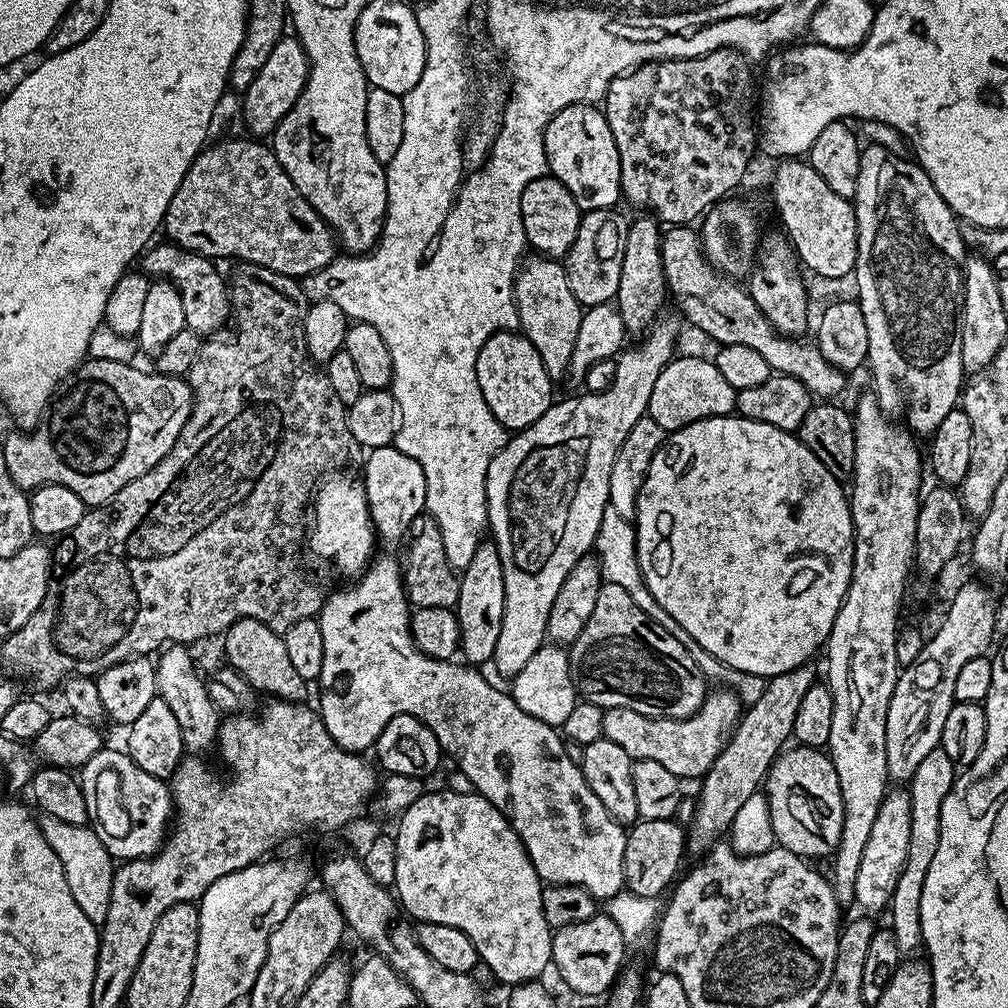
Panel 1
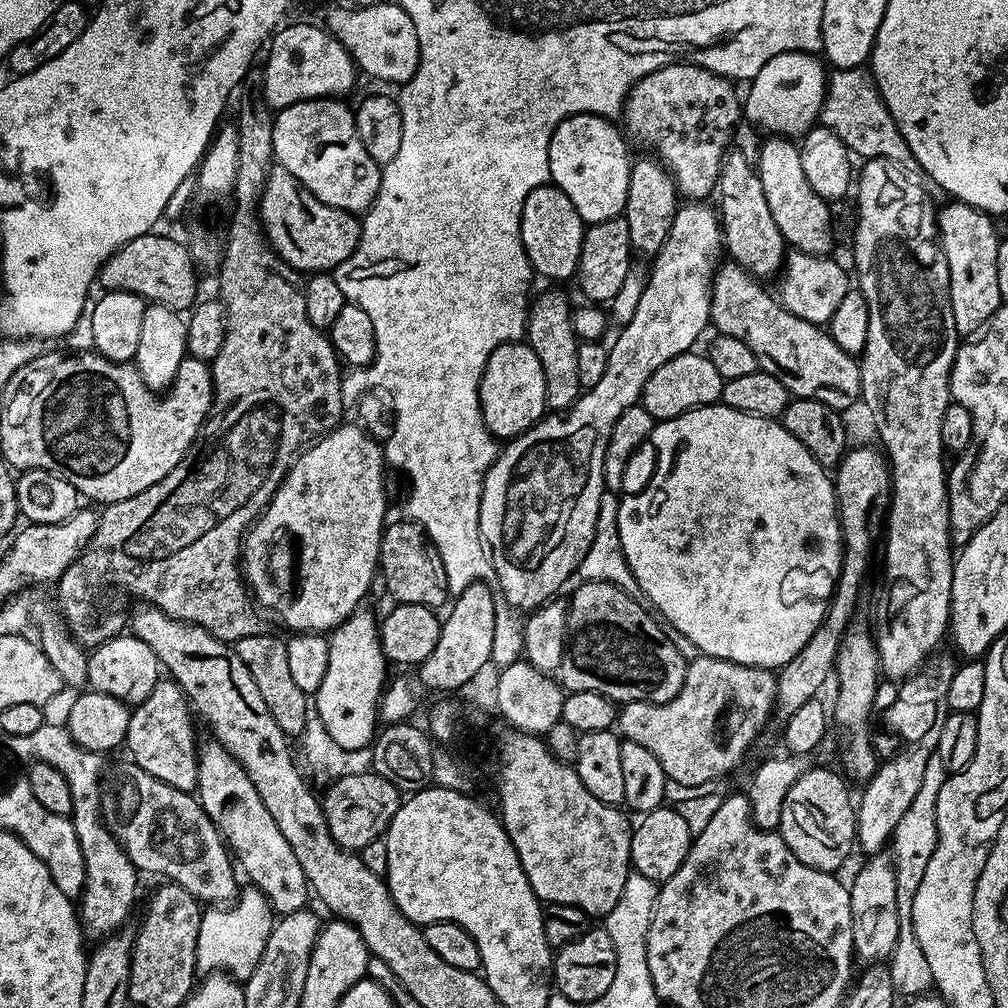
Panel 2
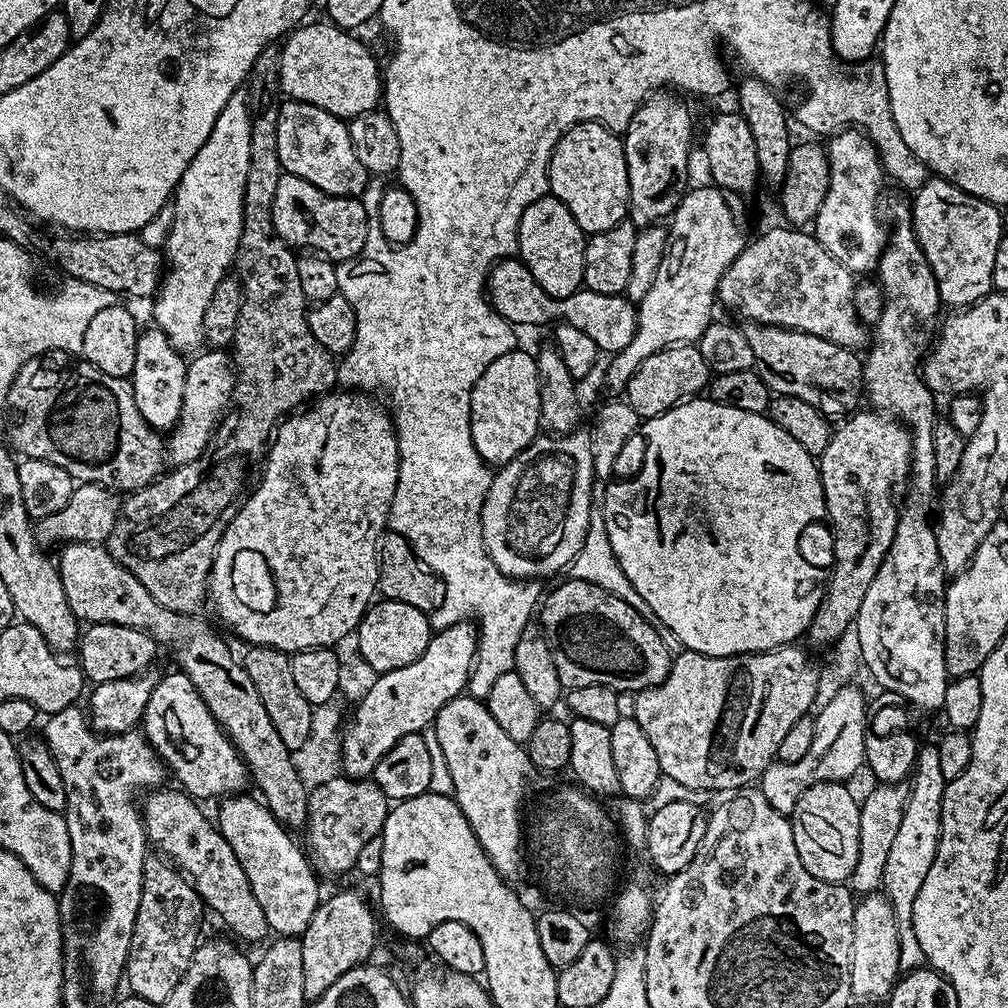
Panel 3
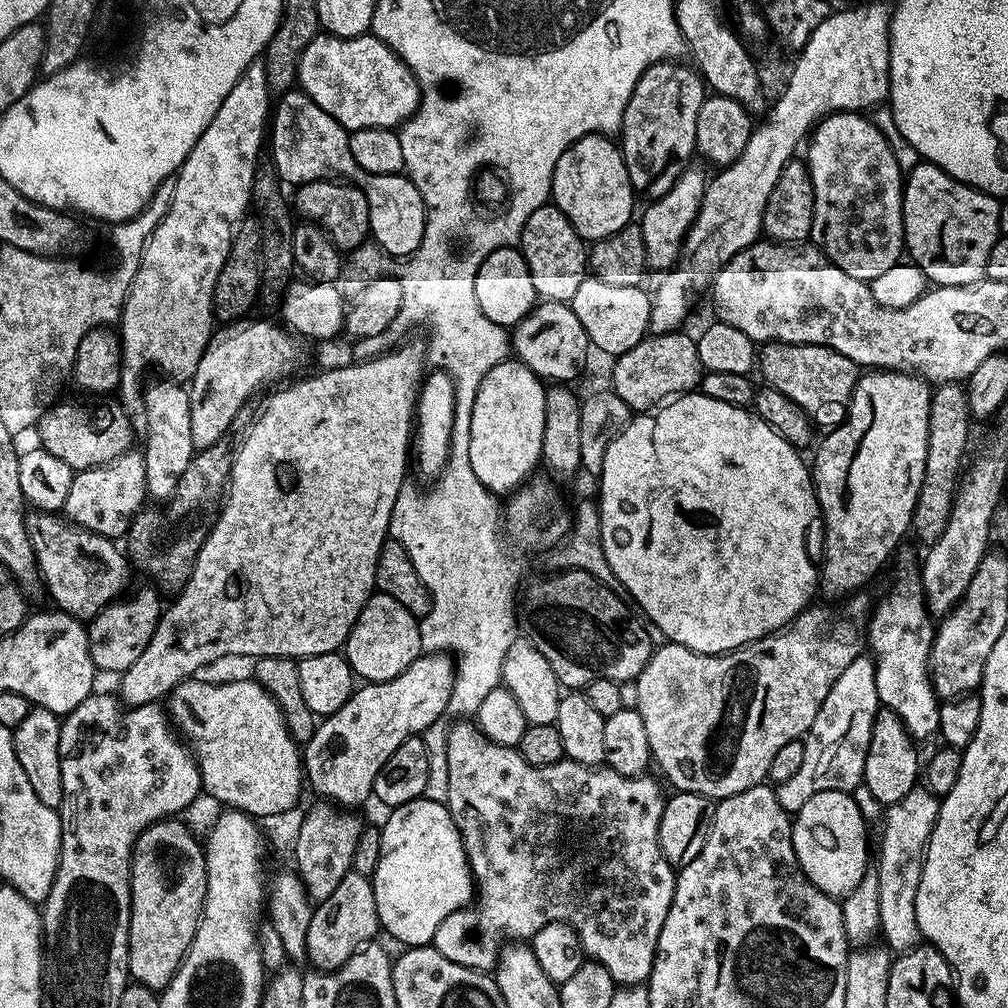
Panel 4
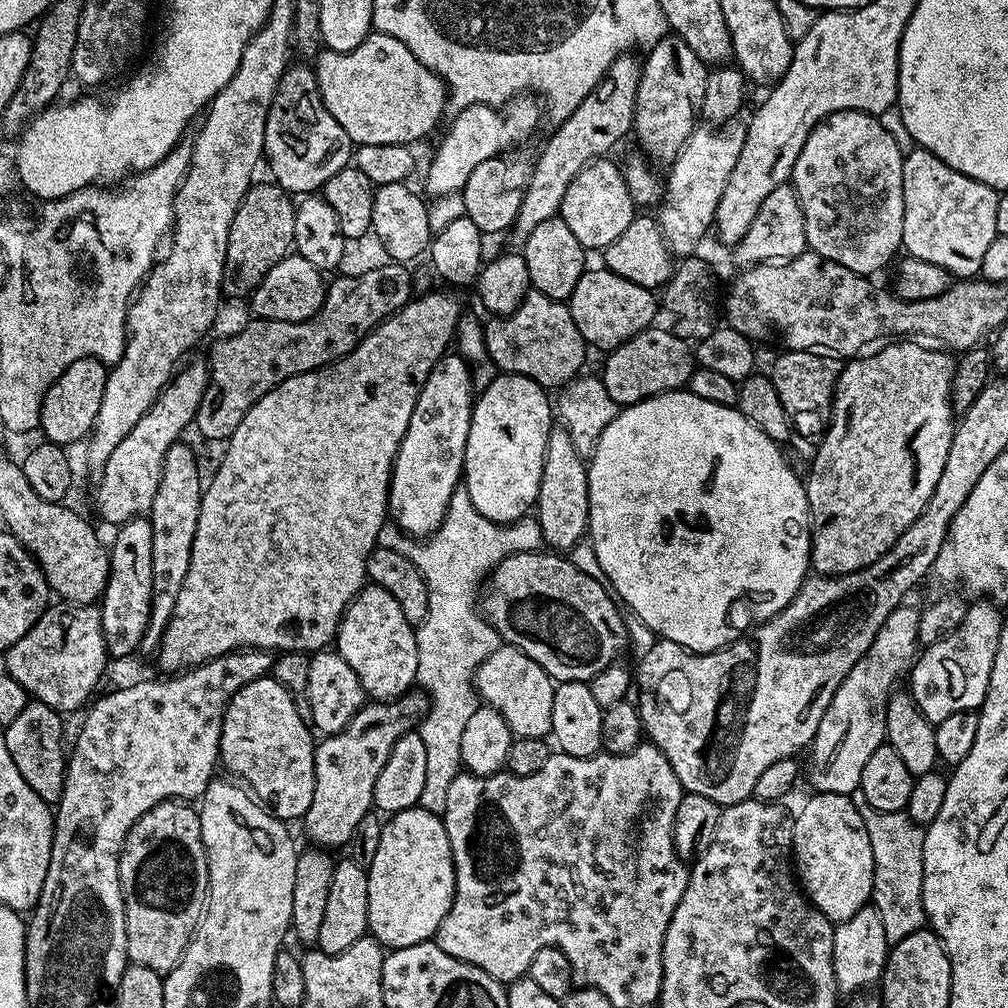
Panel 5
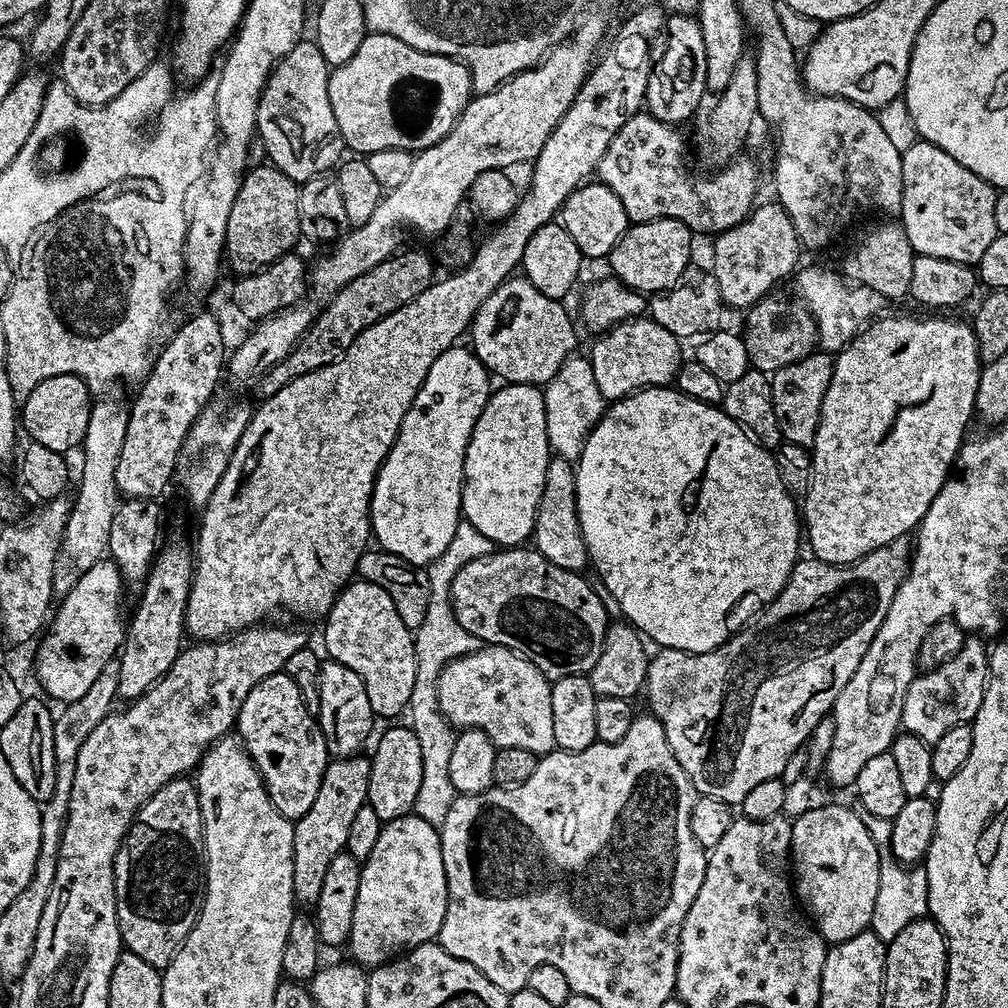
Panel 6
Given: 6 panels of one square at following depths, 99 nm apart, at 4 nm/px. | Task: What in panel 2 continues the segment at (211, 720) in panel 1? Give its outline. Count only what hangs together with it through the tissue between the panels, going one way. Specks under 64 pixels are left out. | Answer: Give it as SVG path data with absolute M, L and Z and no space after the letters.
M212 738L209 741L198 748L196 778L200 805L224 837L242 872L244 867L245 874L252 879L249 881L263 892L273 909L280 914L301 911L310 897L310 885L294 850L290 850L290 842L282 838L278 822L270 818L270 810L266 810L243 766L228 755L219 740Z

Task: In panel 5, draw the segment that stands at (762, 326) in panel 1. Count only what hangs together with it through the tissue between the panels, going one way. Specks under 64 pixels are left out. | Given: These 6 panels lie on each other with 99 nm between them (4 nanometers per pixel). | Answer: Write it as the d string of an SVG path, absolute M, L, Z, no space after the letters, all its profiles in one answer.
M816 350L782 352L770 369L774 390L778 390L778 398L782 398L782 410L786 410L797 437L819 441L832 418L832 400L836 396L841 361L835 355L821 354Z

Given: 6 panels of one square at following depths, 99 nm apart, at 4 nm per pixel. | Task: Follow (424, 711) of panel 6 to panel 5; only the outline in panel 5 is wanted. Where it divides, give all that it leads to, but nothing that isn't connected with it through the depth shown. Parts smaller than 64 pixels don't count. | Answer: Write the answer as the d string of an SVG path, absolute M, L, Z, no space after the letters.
M461 486L454 490L446 518L431 536L416 539L395 524L385 522L382 530L378 530L376 543L408 556L410 562L418 566L430 594L430 610L416 628L416 684L428 698L428 711L418 724L422 743L426 745L426 783L422 785L419 807L443 817L450 782L454 782L462 770L462 733L478 706L474 683L476 668L482 666L502 643L496 628L482 615L476 591L479 588L481 591L482 585L505 558L519 552L539 552L545 542L535 515L529 514L513 524L495 524L474 510L470 494Z

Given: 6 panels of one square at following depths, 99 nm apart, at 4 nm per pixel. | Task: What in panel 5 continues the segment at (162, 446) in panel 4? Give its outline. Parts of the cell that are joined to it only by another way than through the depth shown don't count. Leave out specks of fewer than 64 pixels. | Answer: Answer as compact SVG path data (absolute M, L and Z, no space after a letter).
M177 442L174 446L170 446L170 450L166 450L166 458L162 462L162 478L158 482L158 494L154 494L154 506L148 511L146 517L152 523L152 545L150 546L150 582L152 583L152 601L150 602L150 614L148 615L148 625L146 626L146 634L142 634L142 642L139 651L155 653L159 649L162 642L162 634L166 630L166 626L170 622L170 618L174 614L174 602L178 602L178 593L182 590L182 582L186 582L186 570L190 570L190 554L194 546L194 534L198 530L198 510L200 509L200 498L202 495L202 480L200 484L200 464L196 461L196 456L192 453L192 448L185 442Z

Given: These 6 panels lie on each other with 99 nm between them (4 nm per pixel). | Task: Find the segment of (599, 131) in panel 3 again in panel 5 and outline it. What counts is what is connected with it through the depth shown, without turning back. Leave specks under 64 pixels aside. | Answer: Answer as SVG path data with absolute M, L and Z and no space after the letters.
M601 158L587 164L577 174L570 186L566 186L566 198L562 198L558 213L560 219L570 226L574 238L585 250L603 250L630 226L632 219L638 215L638 205L630 198L630 190L626 186L624 169L612 158Z

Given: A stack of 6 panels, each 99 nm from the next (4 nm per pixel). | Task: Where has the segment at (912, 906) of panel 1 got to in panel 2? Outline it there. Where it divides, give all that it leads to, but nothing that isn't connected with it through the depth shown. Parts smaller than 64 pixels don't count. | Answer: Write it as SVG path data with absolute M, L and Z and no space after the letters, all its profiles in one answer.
M930 755L926 762L926 770L922 786L918 789L909 809L902 815L894 835L890 840L891 857L894 859L896 870L896 913L900 923L900 933L890 957L888 969L892 979L892 988L901 997L916 998L927 988L933 987L930 962L926 962L926 954L922 954L922 942L918 942L918 934L912 925L912 903L914 894L922 882L922 874L926 874L926 866L936 849L936 803L946 779L946 769L942 758Z

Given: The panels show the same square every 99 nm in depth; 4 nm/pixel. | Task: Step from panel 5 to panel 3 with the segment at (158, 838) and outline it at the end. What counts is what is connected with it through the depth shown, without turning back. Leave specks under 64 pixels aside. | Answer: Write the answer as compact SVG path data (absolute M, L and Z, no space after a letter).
M145 855L144 881L142 882L142 898L136 915L136 925L132 931L132 941L128 951L128 963L126 965L126 984L129 984L131 995L146 998L146 1002L154 1002L158 1006L163 1005L166 998L182 982L186 970L190 966L192 956L196 953L200 936L200 919L206 913L206 905L196 893L192 881L184 875L181 869L169 862L163 855Z

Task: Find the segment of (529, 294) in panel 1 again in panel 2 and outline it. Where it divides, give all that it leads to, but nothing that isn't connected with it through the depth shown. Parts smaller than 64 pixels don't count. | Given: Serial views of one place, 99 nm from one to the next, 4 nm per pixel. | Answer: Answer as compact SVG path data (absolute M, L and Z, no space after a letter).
M548 292L531 301L526 329L526 343L538 354L542 362L542 374L546 382L545 405L553 413L560 414L571 408L582 391L578 378L578 350L580 344L572 324L573 309L556 292Z

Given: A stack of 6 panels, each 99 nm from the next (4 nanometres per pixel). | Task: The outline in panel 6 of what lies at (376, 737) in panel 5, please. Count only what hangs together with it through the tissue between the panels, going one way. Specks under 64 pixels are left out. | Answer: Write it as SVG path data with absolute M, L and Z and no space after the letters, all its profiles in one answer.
M364 754L333 759L324 771L322 786L318 786L318 798L314 798L314 806L310 806L310 810L306 810L306 814L302 814L302 818L295 821L292 829L292 859L294 860L294 898L297 905L315 905L318 894L322 894L322 882L326 878L330 861L347 849L350 825L354 823L358 810L362 810L362 806L368 802L368 779L371 769L371 759Z

